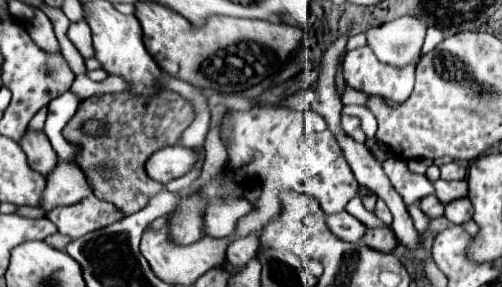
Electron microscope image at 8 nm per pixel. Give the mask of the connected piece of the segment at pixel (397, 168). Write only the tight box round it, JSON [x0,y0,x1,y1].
[382,157,432,205]

